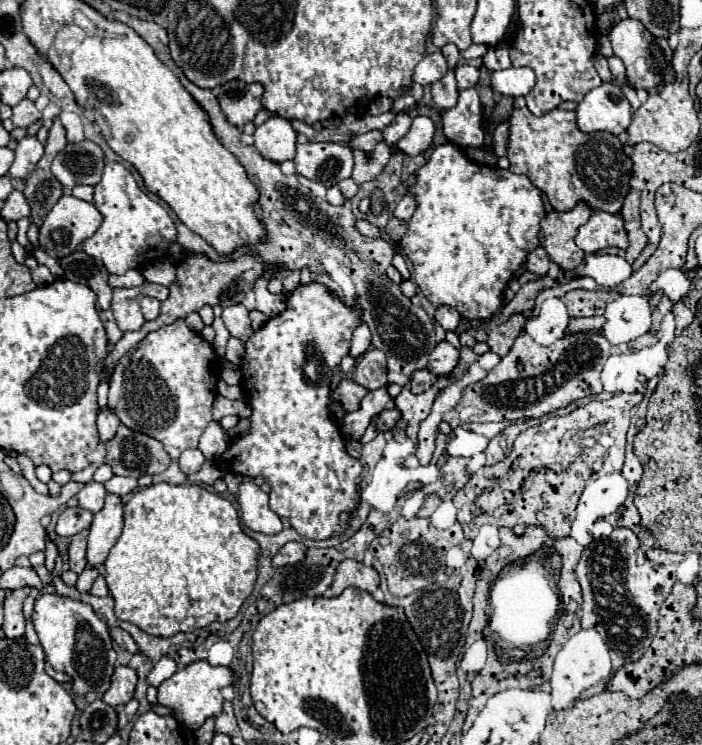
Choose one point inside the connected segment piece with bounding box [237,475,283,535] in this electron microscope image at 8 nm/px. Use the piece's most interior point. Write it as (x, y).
(255, 511)

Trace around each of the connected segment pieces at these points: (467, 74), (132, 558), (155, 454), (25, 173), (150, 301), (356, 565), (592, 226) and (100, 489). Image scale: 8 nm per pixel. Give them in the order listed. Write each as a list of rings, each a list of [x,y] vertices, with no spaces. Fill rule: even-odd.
[[[459,65],[455,69],[455,77],[457,77],[457,89],[459,91],[465,91],[465,89],[477,85],[479,69],[477,67],[471,67],[471,65]]]
[[[159,483],[159,485],[149,485],[149,487],[143,487],[143,489],[137,489],[133,493],[133,497],[125,503],[125,527],[123,527],[123,533],[121,537],[117,539],[117,543],[113,545],[113,549],[109,551],[107,555],[107,561],[105,561],[105,581],[107,581],[107,587],[115,599],[115,615],[117,619],[121,621],[129,621],[133,625],[137,625],[141,631],[145,631],[147,635],[153,635],[153,637],[173,637],[177,633],[191,633],[191,631],[197,631],[201,627],[207,627],[209,623],[213,621],[219,621],[219,623],[225,623],[229,619],[233,619],[243,601],[251,595],[253,591],[253,585],[257,581],[257,559],[259,559],[259,543],[255,539],[251,539],[249,535],[245,535],[245,531],[241,529],[239,525],[239,515],[237,515],[237,509],[233,507],[233,503],[217,493],[211,493],[207,491],[203,485],[169,485],[169,483]]]
[[[119,425],[117,433],[113,439],[103,443],[107,455],[103,459],[103,463],[107,463],[115,475],[123,475],[123,477],[135,477],[139,479],[141,475],[157,475],[161,471],[165,471],[169,467],[169,455],[165,453],[163,445],[159,441],[155,441],[149,435],[143,435],[139,431],[133,431],[125,425]]]
[[[23,137],[15,149],[15,161],[9,169],[9,175],[27,179],[41,157],[43,157],[43,143],[37,137]]]
[[[143,297],[143,299],[141,299],[141,311],[143,311],[145,321],[157,319],[157,317],[159,317],[159,307],[161,307],[161,303],[159,303],[157,299],[153,299],[153,297]]]
[[[343,559],[337,565],[337,573],[335,573],[331,591],[333,591],[333,595],[341,595],[343,589],[347,589],[347,587],[359,587],[363,591],[373,593],[379,587],[379,575],[373,567],[367,567],[361,561]]]
[[[593,211],[591,219],[579,227],[575,237],[577,247],[585,253],[595,253],[605,247],[627,247],[627,231],[623,227],[623,217],[619,213]]]
[[[91,481],[87,483],[79,493],[77,493],[77,499],[79,499],[79,507],[91,511],[91,513],[97,513],[101,507],[103,507],[103,501],[105,501],[105,485],[103,483],[97,483],[97,481]]]

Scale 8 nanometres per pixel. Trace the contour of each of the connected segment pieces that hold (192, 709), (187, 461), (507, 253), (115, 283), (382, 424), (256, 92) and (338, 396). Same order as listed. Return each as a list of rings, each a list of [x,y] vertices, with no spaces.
[[[195,661],[177,673],[173,673],[167,681],[159,685],[159,703],[169,707],[173,711],[173,717],[189,727],[197,729],[203,725],[207,717],[217,717],[223,707],[223,695],[221,689],[233,683],[233,671],[229,667],[213,667],[207,661]]]
[[[187,449],[185,453],[181,453],[179,457],[179,467],[183,473],[197,473],[201,469],[201,465],[205,463],[205,457],[199,449]]]
[[[453,143],[439,145],[415,175],[417,183],[409,191],[417,197],[417,211],[401,239],[403,253],[413,263],[415,283],[433,305],[449,305],[467,319],[489,319],[503,305],[503,291],[513,271],[539,245],[539,221],[545,217],[541,191],[525,175],[469,161]]]
[[[129,269],[129,273],[125,273],[125,275],[111,275],[109,277],[109,285],[113,289],[117,289],[117,287],[135,287],[135,285],[143,285],[143,283],[145,283],[145,279],[137,269]]]
[[[385,409],[377,417],[377,431],[389,431],[389,429],[393,429],[393,425],[397,423],[399,417],[401,417],[401,413],[397,409]]]
[[[243,81],[225,83],[221,87],[221,93],[217,95],[225,119],[237,129],[243,129],[245,123],[253,121],[253,117],[261,109],[261,97],[263,97],[261,85],[257,83],[249,85]]]
[[[341,379],[341,383],[337,385],[335,391],[331,391],[331,403],[341,403],[341,407],[345,411],[353,411],[357,409],[359,401],[367,395],[369,391],[365,387],[361,387],[359,383],[351,381],[351,379]]]

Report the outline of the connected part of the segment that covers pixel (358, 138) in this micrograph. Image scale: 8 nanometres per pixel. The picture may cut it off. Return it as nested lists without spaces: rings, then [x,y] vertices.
[[[369,131],[369,133],[361,133],[349,139],[349,147],[355,151],[363,151],[367,155],[367,159],[371,159],[371,151],[373,147],[383,139],[381,131]]]

